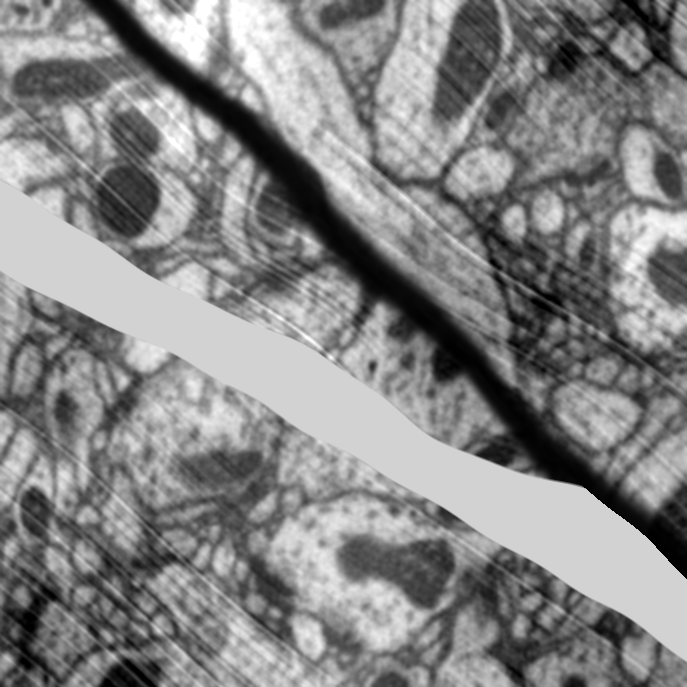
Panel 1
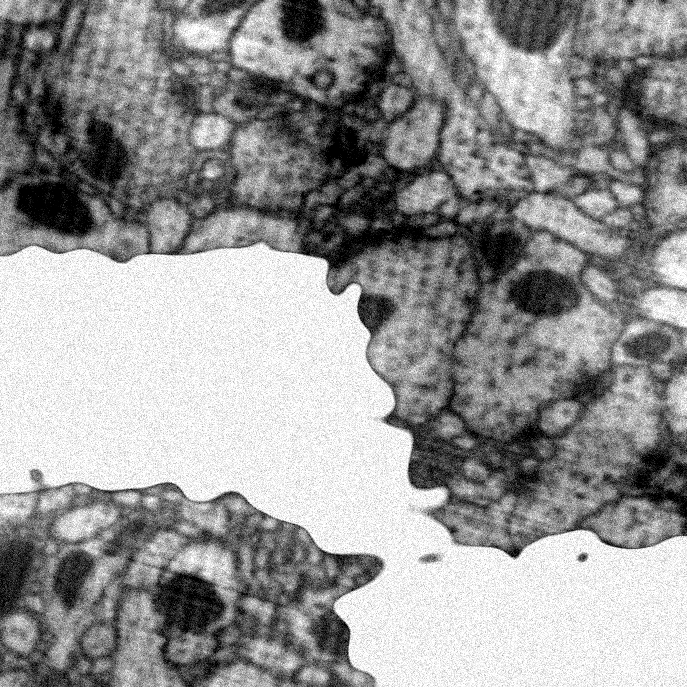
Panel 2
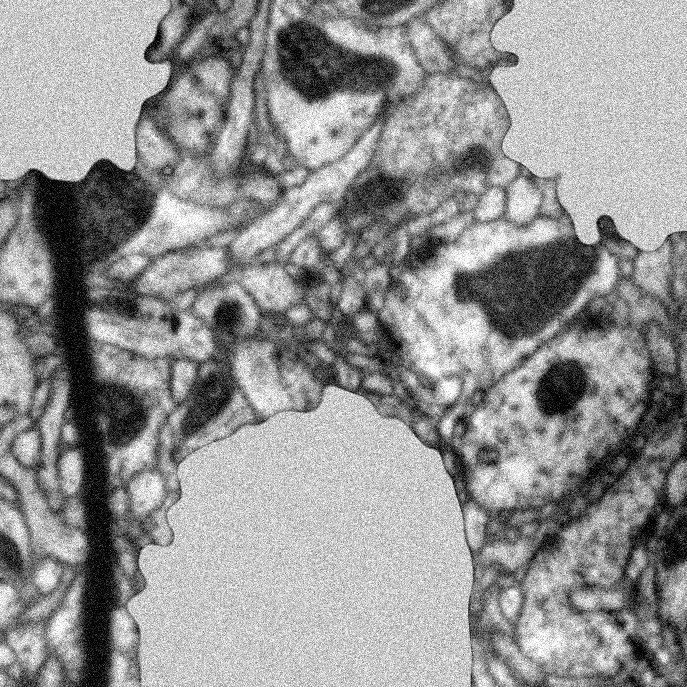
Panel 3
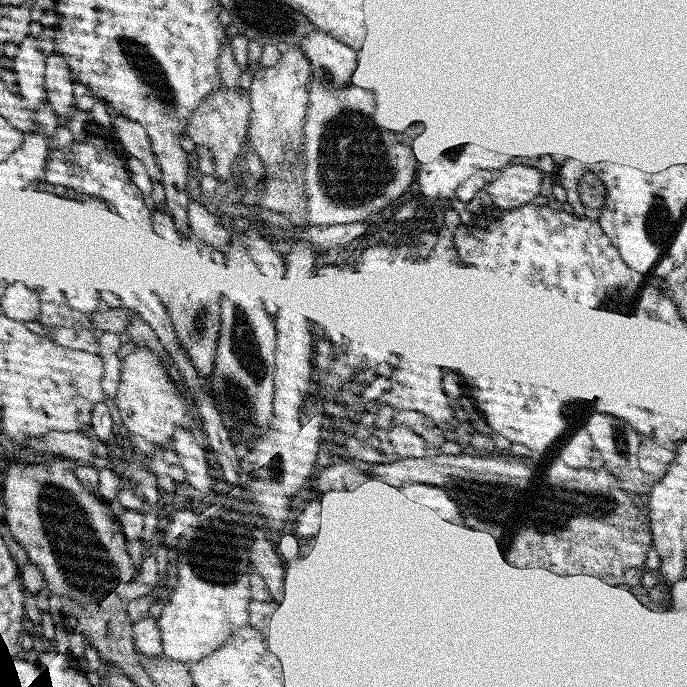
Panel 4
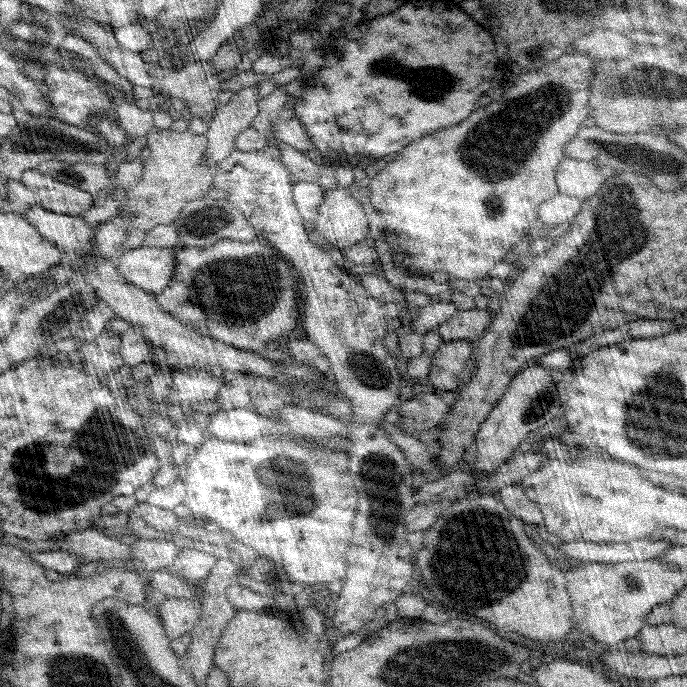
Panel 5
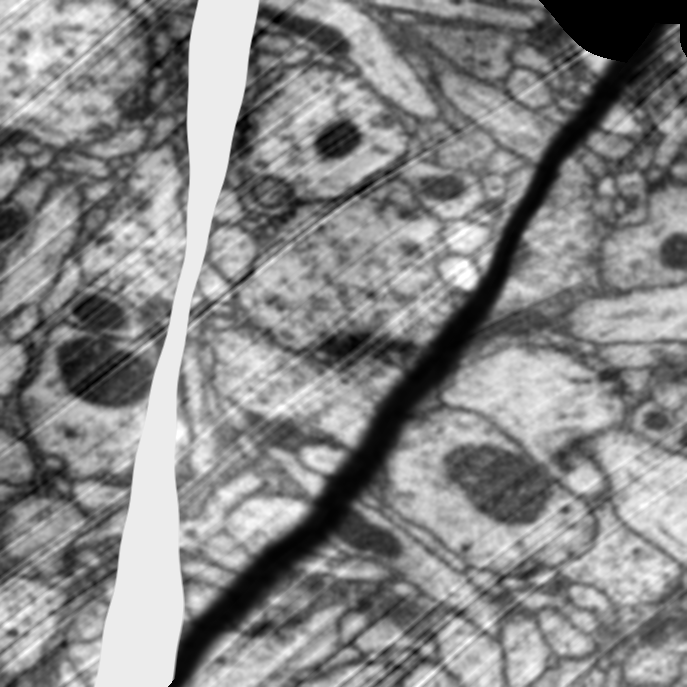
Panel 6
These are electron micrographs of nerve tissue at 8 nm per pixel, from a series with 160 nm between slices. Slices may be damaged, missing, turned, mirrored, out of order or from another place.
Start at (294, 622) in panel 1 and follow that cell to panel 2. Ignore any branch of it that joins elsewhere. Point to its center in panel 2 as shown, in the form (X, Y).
(557, 417)

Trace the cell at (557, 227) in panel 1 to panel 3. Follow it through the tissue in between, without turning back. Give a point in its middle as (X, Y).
(522, 196)

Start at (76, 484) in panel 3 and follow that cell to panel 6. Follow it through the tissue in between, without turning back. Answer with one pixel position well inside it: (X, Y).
(94, 618)

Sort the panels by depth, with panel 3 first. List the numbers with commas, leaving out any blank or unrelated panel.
3, 5, 4, 6, 2, 1

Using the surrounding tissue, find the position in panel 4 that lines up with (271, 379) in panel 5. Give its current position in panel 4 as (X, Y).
(294, 251)

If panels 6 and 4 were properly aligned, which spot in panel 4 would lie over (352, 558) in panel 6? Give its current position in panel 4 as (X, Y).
(240, 500)

